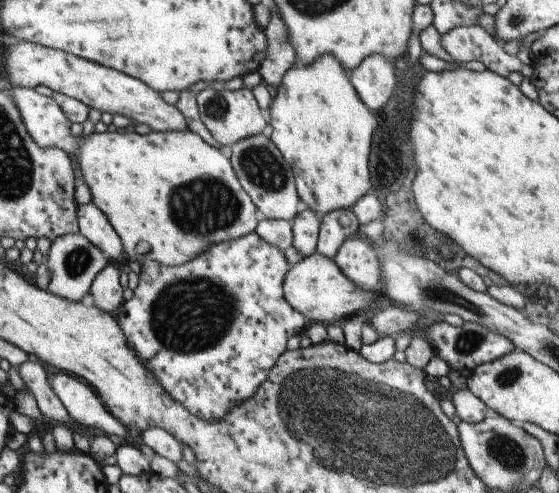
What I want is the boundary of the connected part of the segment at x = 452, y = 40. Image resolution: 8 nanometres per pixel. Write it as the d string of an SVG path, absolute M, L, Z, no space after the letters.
M480 25L459 26L449 34L443 34L443 44L443 48L459 64L478 60L489 72L502 77L513 72L519 72L527 78L531 74L530 65L523 64L515 55L503 52L501 43L493 40Z

